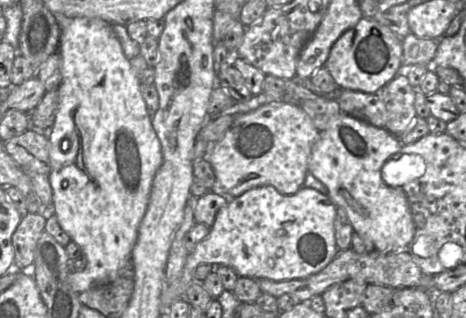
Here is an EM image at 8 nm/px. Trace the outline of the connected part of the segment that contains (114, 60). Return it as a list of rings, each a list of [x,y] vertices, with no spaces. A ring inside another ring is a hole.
[[[56,16],[60,26],[58,53],[61,56],[61,81],[58,85],[58,108],[54,123],[48,132],[50,173],[49,182],[52,188],[52,205],[61,228],[69,235],[83,251],[87,265],[83,271],[70,271],[69,281],[74,291],[84,292],[98,284],[107,284],[120,276],[120,270],[131,258],[141,220],[149,202],[152,182],[157,170],[163,162],[163,155],[159,138],[152,126],[146,103],[140,90],[140,80],[122,49],[120,41],[112,30],[112,24],[93,17]]]

